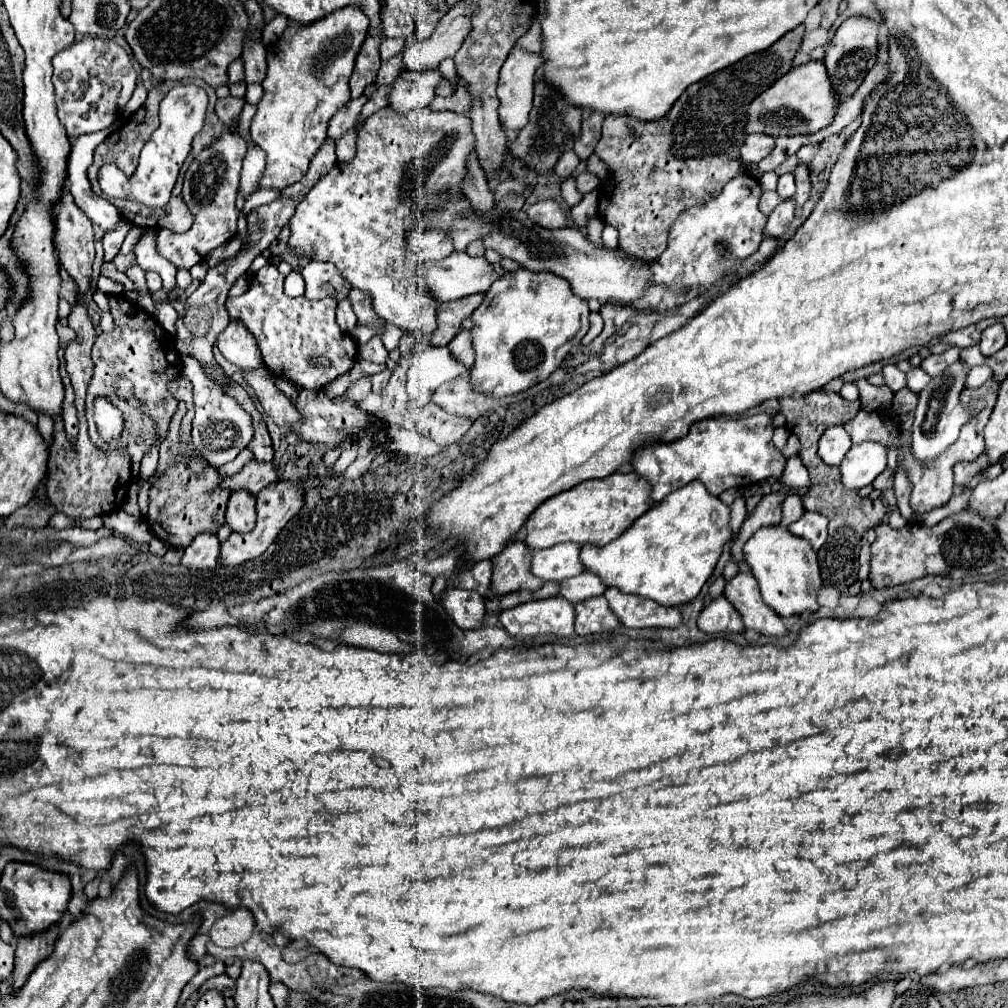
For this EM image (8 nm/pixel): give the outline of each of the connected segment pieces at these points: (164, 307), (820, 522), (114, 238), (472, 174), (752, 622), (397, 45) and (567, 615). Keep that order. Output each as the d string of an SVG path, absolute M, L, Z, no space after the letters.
M157 301L157 303L155 303L155 313L153 313L153 317L155 317L155 321L157 321L167 333L175 335L175 321L177 321L179 315L177 315L177 311L173 309L171 301L165 301L165 303Z
M805 511L801 515L801 519L797 519L793 525L789 525L789 531L797 537L807 539L811 543L811 547L815 551L819 551L819 547L827 539L827 517L819 515L819 513Z
M121 221L121 225L119 225L117 229L113 229L111 233L107 233L107 235L103 237L105 263L113 261L113 257L119 253L119 249L121 249L121 243L123 243L123 239L125 239L127 231L129 231L129 223L127 223L127 221Z
M475 151L467 159L467 175L465 175L465 181L463 181L461 189L467 195L467 199L471 201L473 209L491 211L495 207L495 199L493 199L493 193L489 189L489 181L485 177L485 171L479 165L479 159L477 159Z
M739 571L729 579L723 595L739 611L747 629L769 637L783 637L787 633L781 617L763 603L757 579L749 571Z
M383 37L381 47L379 47L381 61L387 61L387 59L399 55L403 51L403 47L405 47L405 41L401 37L393 37L393 39L391 37Z
M549 597L501 611L499 621L507 629L507 633L517 639L527 639L523 631L527 625L535 625L539 635L553 633L557 637L571 637L575 609L573 603L565 601L563 597Z

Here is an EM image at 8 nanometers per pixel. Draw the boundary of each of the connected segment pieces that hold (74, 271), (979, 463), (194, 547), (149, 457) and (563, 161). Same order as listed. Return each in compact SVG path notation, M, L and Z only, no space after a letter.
M65 187L61 193L61 201L57 203L55 209L55 247L59 253L59 261L65 267L65 271L69 273L69 277L73 279L73 283L77 285L77 295L85 295L89 291L89 283L91 283L91 265L95 259L95 247L93 247L93 229L91 229L91 221L81 213L81 209L73 203L73 197L69 193L69 189Z
M979 455L973 463L969 461L961 461L953 467L953 473L955 473L955 485L967 485L971 481L971 477L975 477L983 465L987 465L987 457L985 455Z
M201 533L195 541L185 549L181 563L191 569L215 569L219 559L221 543L215 533Z
M151 445L151 449L145 453L145 457L143 457L143 461L141 461L141 473L143 473L143 475L141 475L139 485L147 483L149 477L155 475L155 471L157 471L157 459L159 459L159 447L157 447L157 445Z
M569 151L569 153L561 155L561 159L557 161L557 165L555 165L555 175L557 175L557 177L561 177L561 179L567 179L567 177L575 171L575 167L577 167L577 165L579 165L577 155L575 155L573 151Z

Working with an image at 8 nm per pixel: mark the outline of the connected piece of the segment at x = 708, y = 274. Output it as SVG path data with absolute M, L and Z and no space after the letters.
M741 171L723 187L717 197L685 209L685 213L673 221L669 229L669 245L657 259L643 261L619 247L615 253L629 265L649 265L651 285L661 285L671 291L697 291L701 295L721 277L737 275L741 263L759 249L767 221L757 207L759 197L759 181L747 171Z

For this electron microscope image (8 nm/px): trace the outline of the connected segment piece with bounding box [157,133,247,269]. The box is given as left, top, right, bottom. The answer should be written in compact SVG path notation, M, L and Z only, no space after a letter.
M223 133L223 137L215 141L209 149L203 149L187 169L183 183L183 199L191 209L195 223L191 231L181 235L173 231L157 233L157 251L177 269L191 269L195 263L203 261L209 251L235 237L239 219L239 211L235 209L235 193L239 189L241 161L245 157L245 149L245 141L239 133Z

